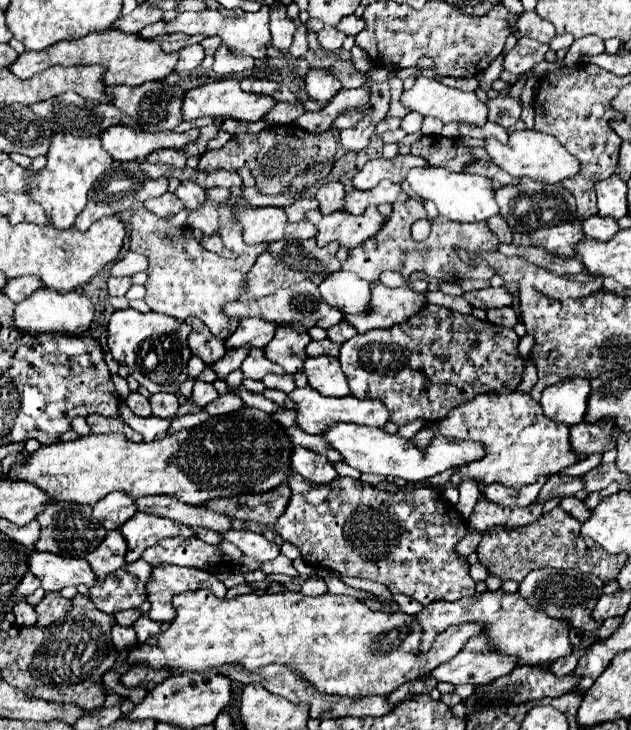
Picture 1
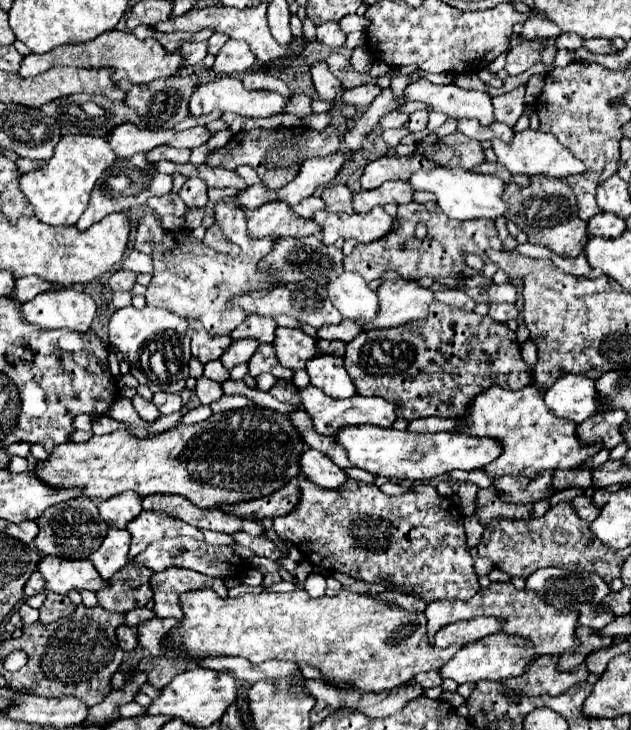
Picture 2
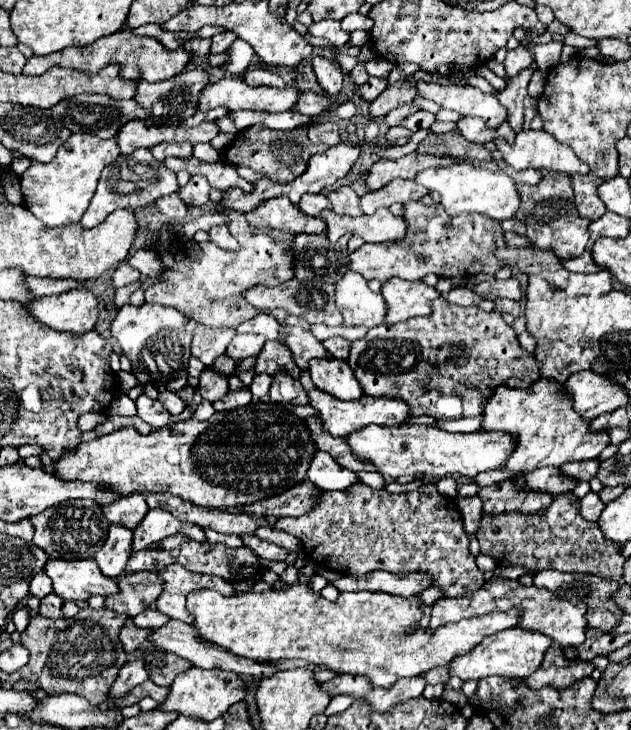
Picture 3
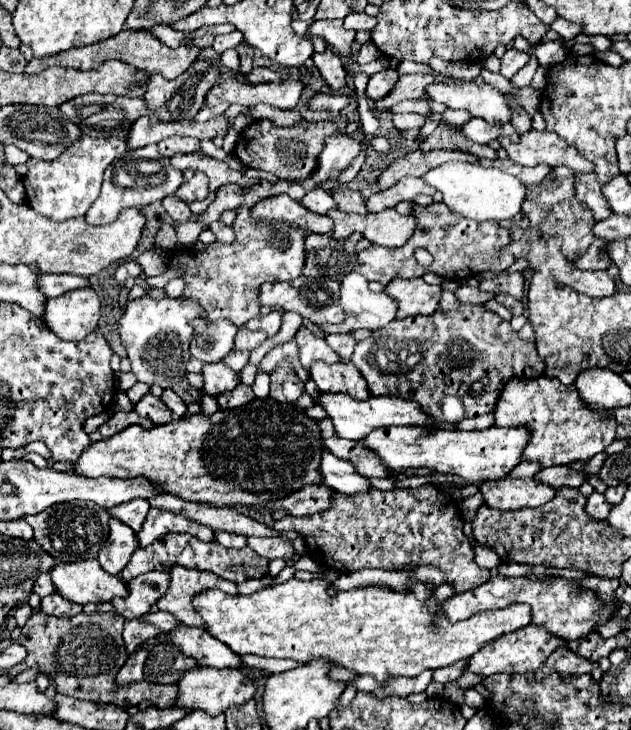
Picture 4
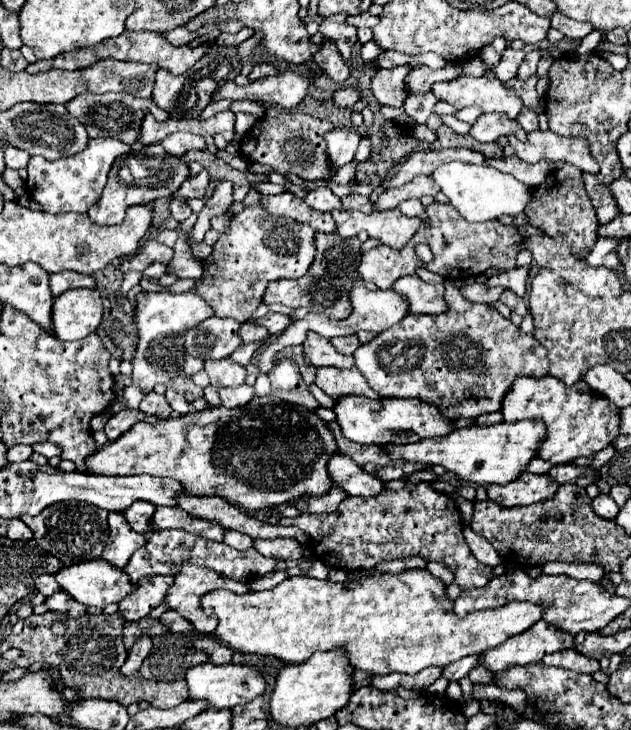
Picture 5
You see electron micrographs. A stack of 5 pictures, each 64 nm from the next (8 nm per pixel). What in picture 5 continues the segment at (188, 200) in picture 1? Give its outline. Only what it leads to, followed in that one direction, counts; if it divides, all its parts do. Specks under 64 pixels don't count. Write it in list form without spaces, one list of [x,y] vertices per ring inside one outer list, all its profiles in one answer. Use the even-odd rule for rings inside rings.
[[[202,170],[198,176],[192,176],[188,178],[180,190],[176,192],[178,198],[182,200],[188,200],[188,198],[204,198],[204,192],[208,188],[208,182],[210,182],[210,176],[208,176],[208,170]]]

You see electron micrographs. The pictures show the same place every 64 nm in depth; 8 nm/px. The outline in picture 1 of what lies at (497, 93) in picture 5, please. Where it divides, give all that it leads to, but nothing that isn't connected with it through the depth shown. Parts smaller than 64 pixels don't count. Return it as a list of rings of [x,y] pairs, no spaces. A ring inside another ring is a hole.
[[[418,78],[416,84],[410,90],[402,92],[400,102],[406,108],[420,112],[424,116],[436,116],[444,124],[456,120],[456,122],[470,122],[470,124],[476,124],[476,126],[484,126],[486,120],[488,120],[488,106],[476,96],[476,92],[462,92],[458,88],[450,88],[450,86],[436,82],[432,78]]]

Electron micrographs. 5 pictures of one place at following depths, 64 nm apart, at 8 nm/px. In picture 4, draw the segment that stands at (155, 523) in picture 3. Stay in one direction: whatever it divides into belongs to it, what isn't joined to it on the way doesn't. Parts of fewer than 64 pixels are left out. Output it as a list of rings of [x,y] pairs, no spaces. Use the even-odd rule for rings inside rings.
[[[150,508],[146,522],[142,526],[142,530],[138,532],[138,540],[140,546],[148,546],[152,544],[152,540],[156,540],[158,536],[162,536],[164,532],[188,532],[200,540],[214,540],[214,530],[198,524],[194,520],[188,520],[180,514],[174,514],[170,510],[162,510],[162,508]]]

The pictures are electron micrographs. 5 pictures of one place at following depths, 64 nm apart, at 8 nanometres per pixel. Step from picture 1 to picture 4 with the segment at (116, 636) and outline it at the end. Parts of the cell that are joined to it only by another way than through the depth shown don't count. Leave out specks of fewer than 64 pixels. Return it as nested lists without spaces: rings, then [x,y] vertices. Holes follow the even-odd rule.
[[[126,620],[124,624],[124,642],[128,652],[134,652],[142,642],[156,636],[160,636],[160,630],[144,620]]]

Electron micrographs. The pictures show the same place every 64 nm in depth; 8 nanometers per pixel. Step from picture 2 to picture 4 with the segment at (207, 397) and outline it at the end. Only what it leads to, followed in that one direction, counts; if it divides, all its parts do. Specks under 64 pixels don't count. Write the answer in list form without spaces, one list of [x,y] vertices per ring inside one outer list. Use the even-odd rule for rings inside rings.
[[[224,362],[216,364],[204,364],[204,392],[218,396],[220,392],[234,390],[240,384],[240,372],[234,372]]]

